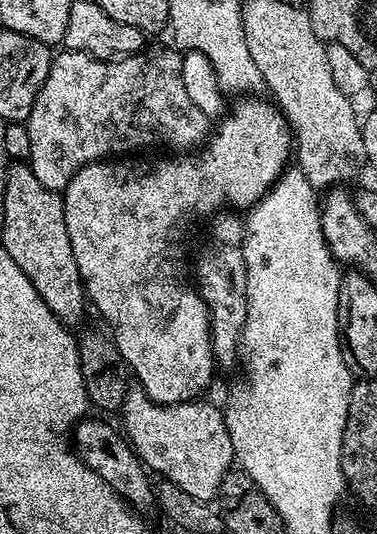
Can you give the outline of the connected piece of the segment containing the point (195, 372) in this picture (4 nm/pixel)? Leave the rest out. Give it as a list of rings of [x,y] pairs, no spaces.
[[[244,96],[239,100],[233,101],[236,102],[232,106],[232,111],[229,112],[228,115],[225,116],[224,119],[220,122],[220,127],[213,129],[211,131],[210,137],[208,138],[206,145],[199,152],[189,153],[187,156],[176,156],[176,158],[171,162],[168,158],[156,158],[153,162],[128,162],[132,160],[101,160],[99,162],[91,162],[90,164],[86,164],[83,168],[80,169],[70,180],[70,184],[66,187],[62,192],[62,197],[64,199],[64,211],[66,212],[66,232],[70,232],[70,248],[74,248],[74,260],[78,264],[78,272],[80,273],[80,281],[84,283],[84,289],[86,291],[87,297],[90,299],[91,305],[92,302],[94,305],[100,309],[100,314],[105,318],[106,321],[112,325],[112,330],[110,329],[111,337],[114,339],[116,347],[118,348],[118,352],[123,356],[126,360],[126,364],[128,365],[128,369],[130,371],[131,377],[133,379],[136,378],[138,381],[139,389],[142,389],[146,392],[148,396],[158,404],[162,404],[163,406],[173,406],[174,404],[178,404],[179,402],[191,402],[193,400],[199,399],[201,397],[200,394],[204,389],[207,388],[208,385],[212,382],[212,373],[217,373],[218,367],[216,365],[216,357],[214,356],[214,352],[212,351],[212,332],[210,330],[210,322],[212,320],[211,316],[208,314],[208,305],[202,300],[202,296],[200,295],[199,289],[191,281],[188,282],[184,278],[179,278],[176,275],[176,262],[180,262],[184,258],[183,250],[184,250],[184,237],[188,234],[188,229],[191,228],[192,222],[196,222],[199,218],[204,218],[209,214],[209,216],[215,215],[217,212],[223,211],[225,208],[235,208],[237,211],[244,212],[249,208],[256,205],[257,202],[263,198],[264,193],[267,192],[271,186],[276,183],[281,174],[284,173],[286,167],[289,165],[289,160],[293,157],[294,154],[294,137],[293,131],[289,126],[289,122],[284,117],[283,111],[280,110],[280,107],[276,104],[273,104],[271,101],[263,102],[262,99],[256,98],[260,96]]]

